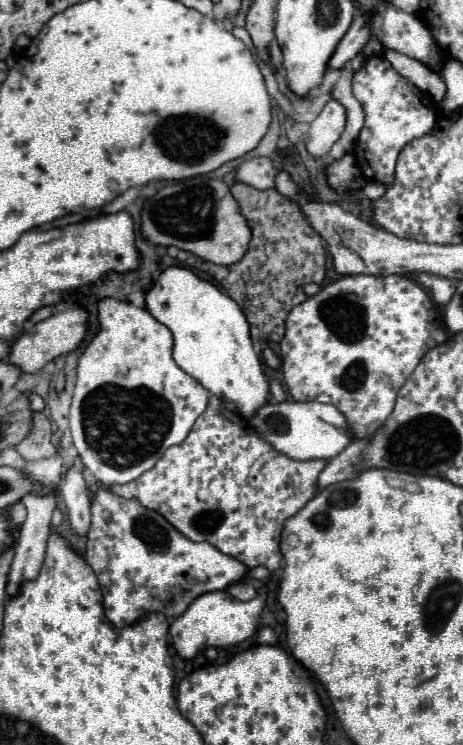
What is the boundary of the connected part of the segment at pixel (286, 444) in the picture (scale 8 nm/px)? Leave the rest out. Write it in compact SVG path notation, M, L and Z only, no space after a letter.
M290 400L290 402L282 402L282 404L266 404L248 422L278 452L282 452L294 460L316 460L316 458L330 460L330 458L338 456L354 440L354 434L350 432L344 414L336 406L322 404L322 402Z

